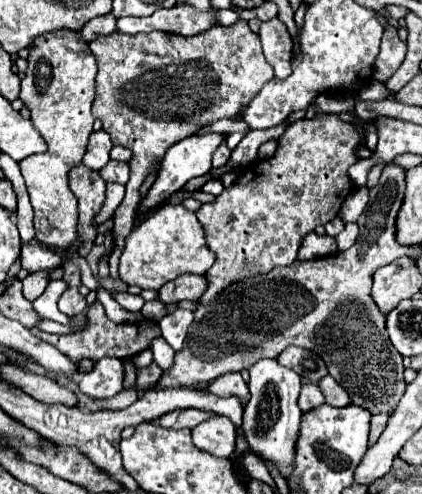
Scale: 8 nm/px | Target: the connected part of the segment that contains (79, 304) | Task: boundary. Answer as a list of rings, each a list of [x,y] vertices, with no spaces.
[[[68,288],[60,300],[58,300],[58,308],[60,312],[64,312],[66,316],[76,316],[86,308],[86,298],[78,292],[78,288]]]

